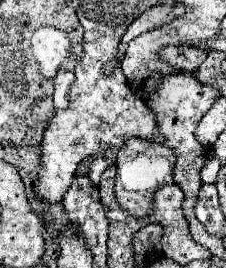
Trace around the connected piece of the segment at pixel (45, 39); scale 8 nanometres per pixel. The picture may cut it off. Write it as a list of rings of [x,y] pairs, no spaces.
[[[51,26],[39,28],[35,34],[35,60],[45,78],[53,78],[71,52],[71,38],[67,32]]]

